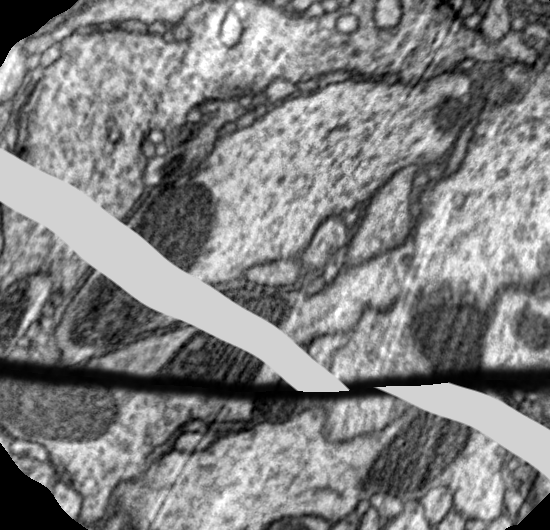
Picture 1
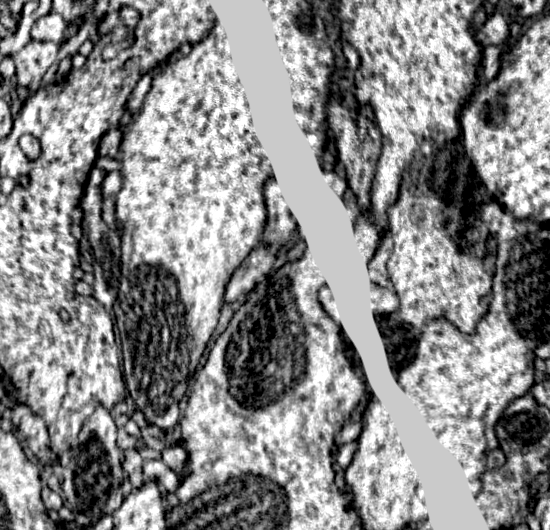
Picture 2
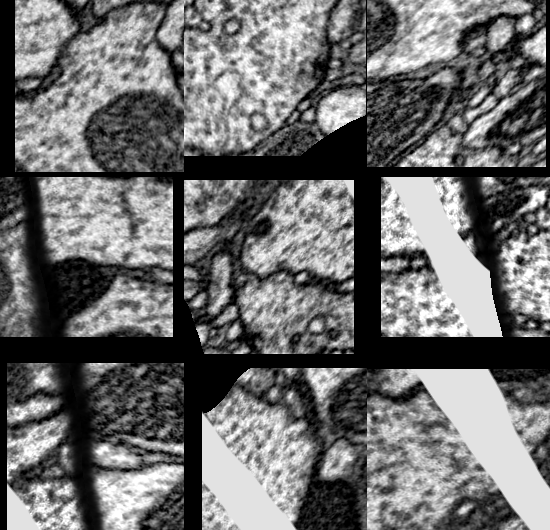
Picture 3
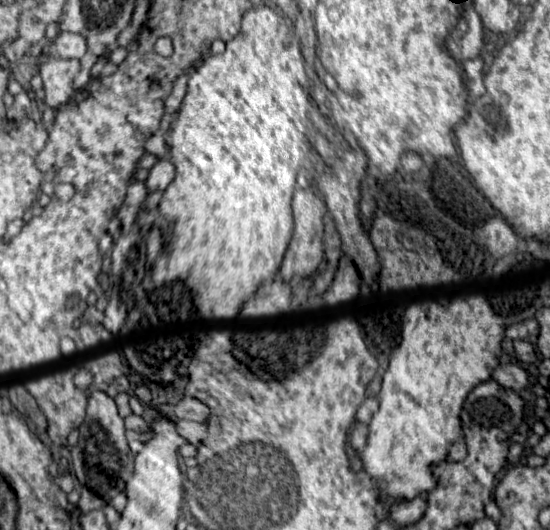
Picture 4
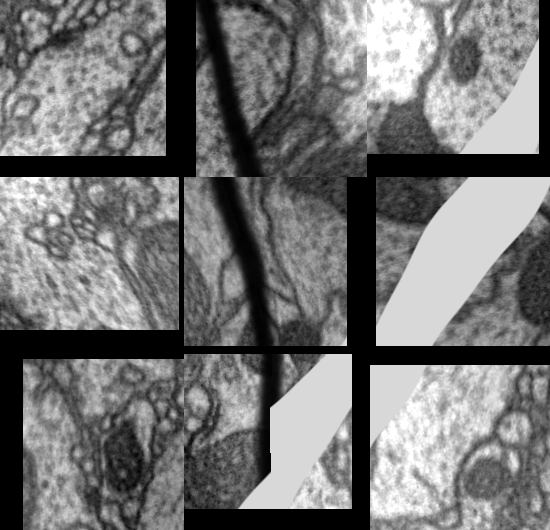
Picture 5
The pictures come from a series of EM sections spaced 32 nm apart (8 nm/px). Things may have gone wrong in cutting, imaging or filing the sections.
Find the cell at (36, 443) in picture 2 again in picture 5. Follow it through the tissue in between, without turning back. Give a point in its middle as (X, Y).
(64, 378)

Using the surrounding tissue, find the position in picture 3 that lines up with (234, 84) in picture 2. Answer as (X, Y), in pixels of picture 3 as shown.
(318, 213)

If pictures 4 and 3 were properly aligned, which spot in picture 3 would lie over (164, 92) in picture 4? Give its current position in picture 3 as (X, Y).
(387, 278)

